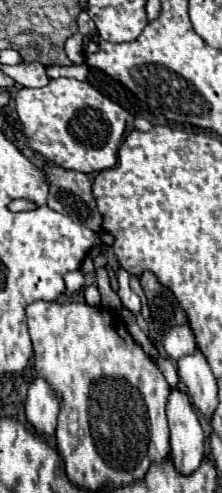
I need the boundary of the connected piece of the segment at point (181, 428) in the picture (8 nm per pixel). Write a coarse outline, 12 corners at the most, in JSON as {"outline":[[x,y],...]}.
{"outline":[[189,395],[167,401],[171,461],[191,475],[203,461],[205,435]]}

